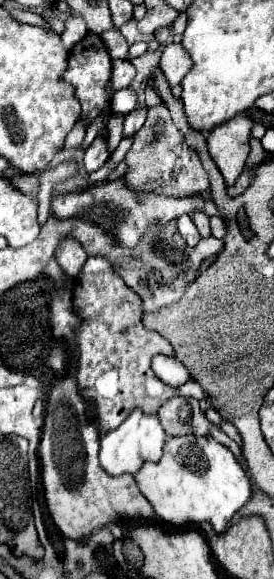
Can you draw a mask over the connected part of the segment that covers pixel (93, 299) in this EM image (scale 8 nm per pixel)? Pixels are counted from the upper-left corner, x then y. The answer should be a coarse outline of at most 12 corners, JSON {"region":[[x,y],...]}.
{"region":[[89,256],[73,282],[83,398],[99,428],[175,396],[151,370],[173,346],[143,300]]}

